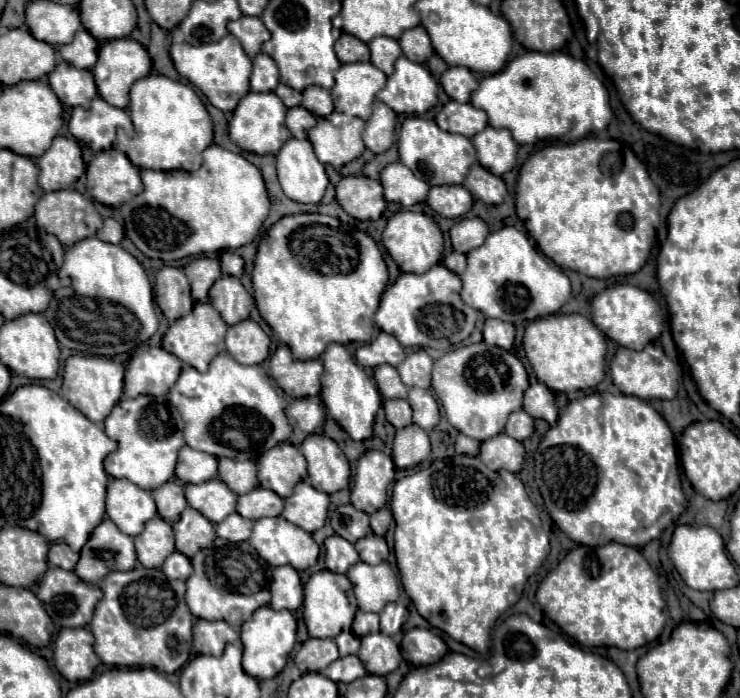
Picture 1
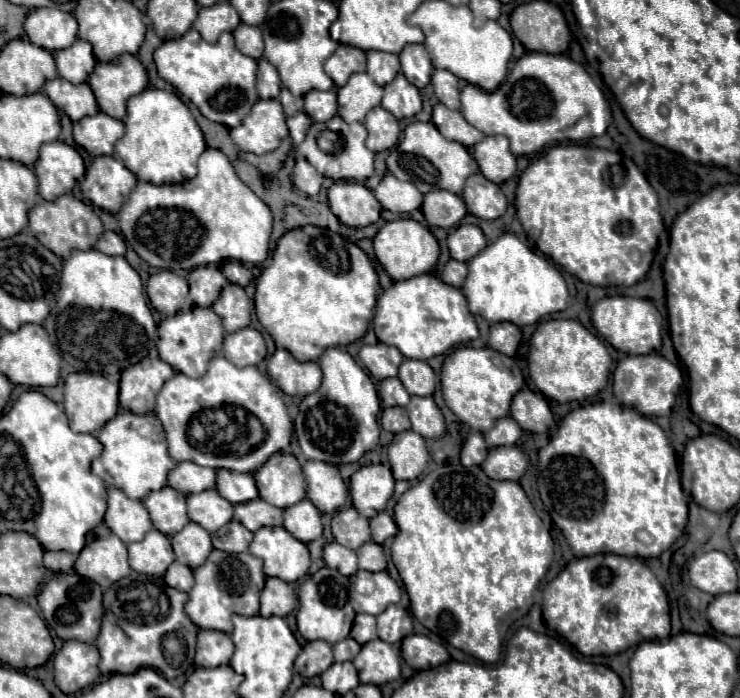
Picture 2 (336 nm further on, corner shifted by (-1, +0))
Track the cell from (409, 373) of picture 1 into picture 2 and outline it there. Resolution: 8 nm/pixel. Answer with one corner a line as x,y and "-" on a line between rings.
405,359
399,367
399,379
409,395
429,397
435,391
435,373
425,361

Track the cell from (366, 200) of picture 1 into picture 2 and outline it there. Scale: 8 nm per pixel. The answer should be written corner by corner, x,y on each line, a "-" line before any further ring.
333,183
327,193
333,215
349,227
367,227
381,215
381,205
373,191
361,183

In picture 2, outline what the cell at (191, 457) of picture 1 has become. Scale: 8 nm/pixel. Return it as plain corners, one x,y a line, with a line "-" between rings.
181,461
167,475
167,485
181,491
183,495
191,495
193,491
205,491
215,487
215,471
211,467
201,467
191,461

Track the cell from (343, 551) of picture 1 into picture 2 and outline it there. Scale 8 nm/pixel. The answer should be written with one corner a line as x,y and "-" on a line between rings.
331,541
325,545
323,549
323,559
329,567
341,571
341,575
351,577
353,573
357,573
357,555
355,551

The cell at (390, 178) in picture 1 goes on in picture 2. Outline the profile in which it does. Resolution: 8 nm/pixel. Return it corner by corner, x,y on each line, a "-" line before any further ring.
387,173
379,187
375,189
375,197
381,203
383,209
393,211
393,213
411,213
421,207
423,195
417,191
413,183
399,181
391,173

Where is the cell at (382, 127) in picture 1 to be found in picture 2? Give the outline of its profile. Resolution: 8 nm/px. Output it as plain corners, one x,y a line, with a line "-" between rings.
375,107
373,111
367,113
365,127
369,131
367,147
371,151
379,153
379,151
385,151
385,149
391,149
391,147
397,145
397,139
399,139
399,133
401,133
399,123
383,107

